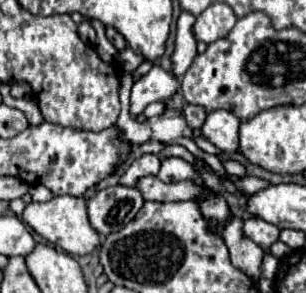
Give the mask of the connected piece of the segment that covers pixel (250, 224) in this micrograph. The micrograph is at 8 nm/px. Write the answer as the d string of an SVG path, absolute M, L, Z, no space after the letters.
M247 218L243 222L243 232L265 252L269 252L269 246L279 240L279 228L271 226L269 222L263 222L261 218Z

